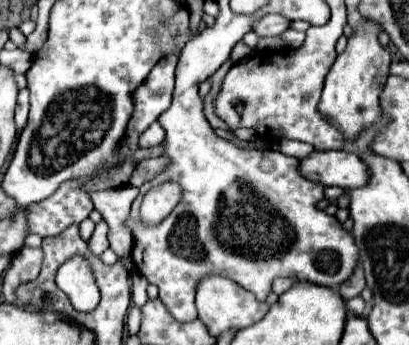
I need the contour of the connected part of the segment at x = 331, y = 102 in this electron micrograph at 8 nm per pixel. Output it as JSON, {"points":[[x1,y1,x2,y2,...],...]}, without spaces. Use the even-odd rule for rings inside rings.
{"points":[[375,23,355,29,355,35,349,39,345,53,341,53,337,57,337,61,333,63,333,67,325,79,323,95,319,101,321,115,343,133,347,145,353,143,365,127,371,127,373,123,377,123,381,119,379,95,389,77,391,55,377,41,377,31,379,31,379,27]]}

